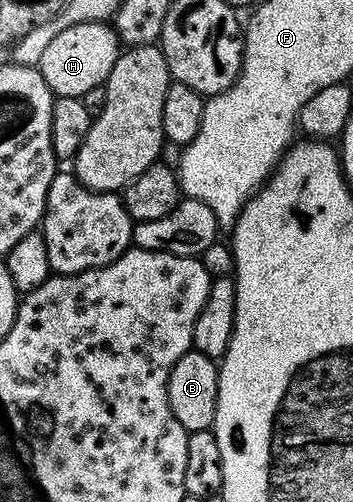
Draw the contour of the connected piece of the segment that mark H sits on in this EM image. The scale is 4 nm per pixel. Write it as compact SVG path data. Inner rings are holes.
M103 21L78 23L57 33L57 37L53 37L49 45L45 45L45 53L41 53L41 61L37 68L55 97L64 95L78 99L89 93L89 89L106 84L119 54L121 44L114 26Z

